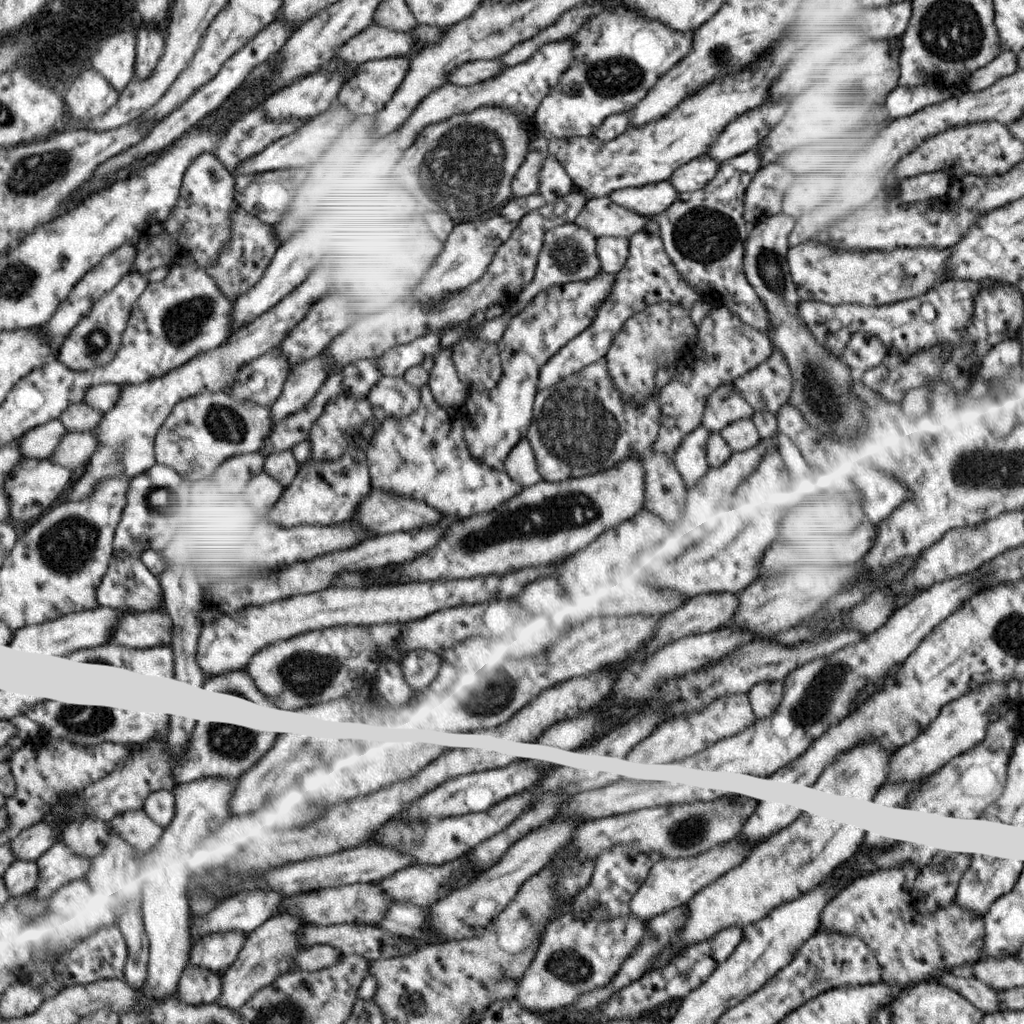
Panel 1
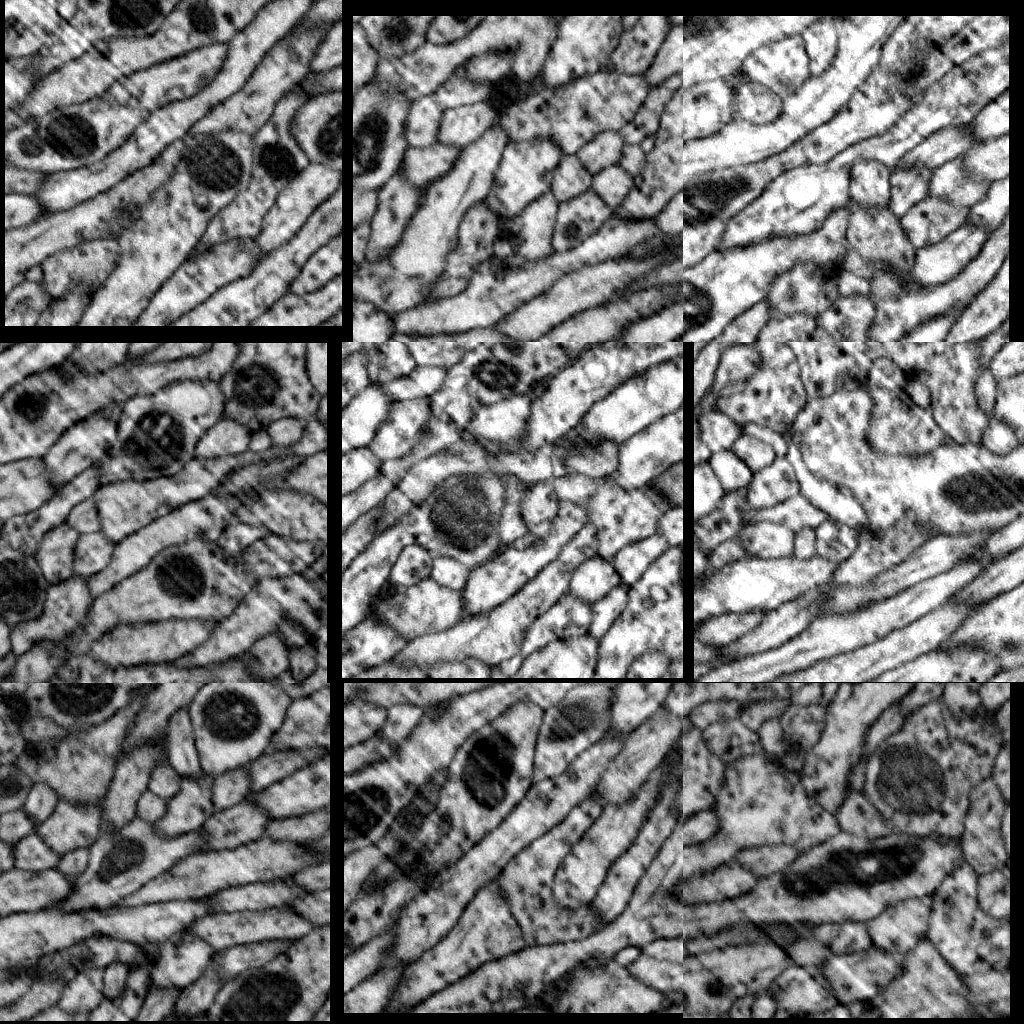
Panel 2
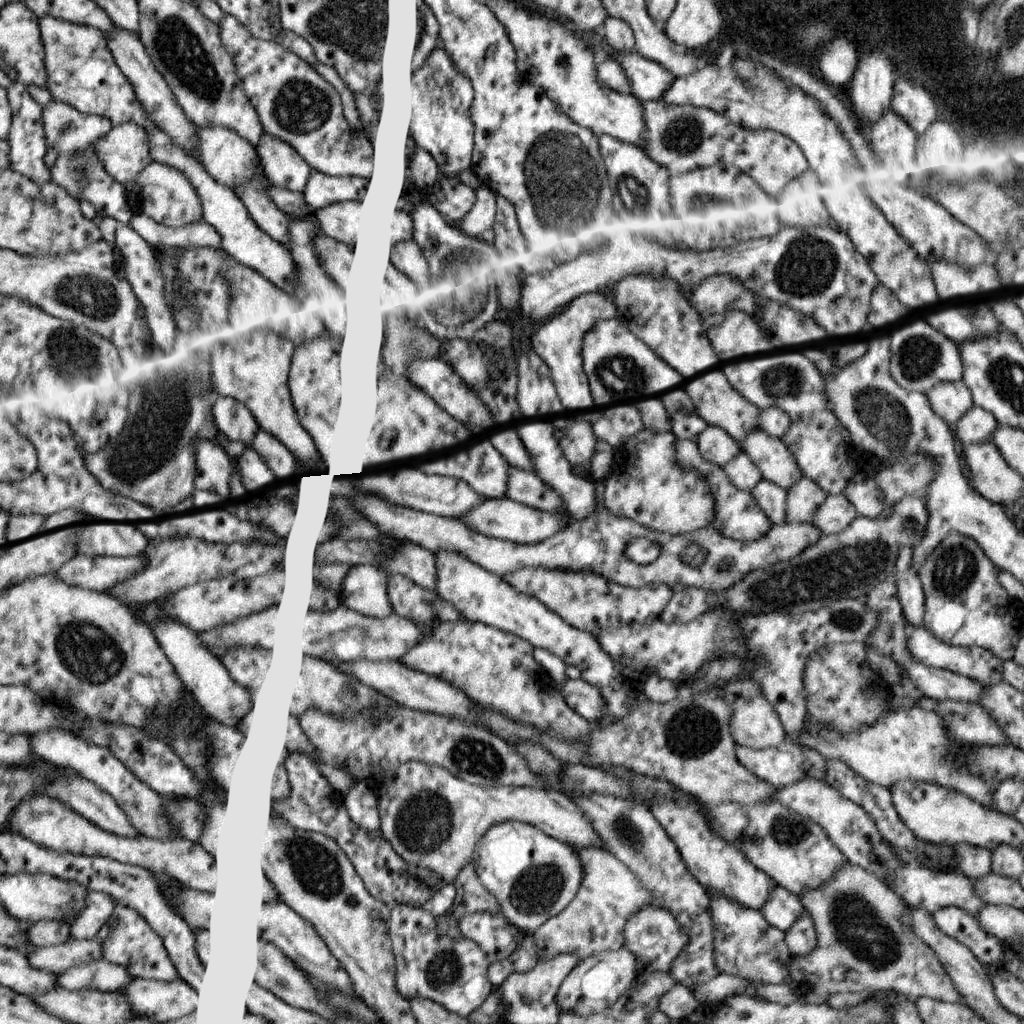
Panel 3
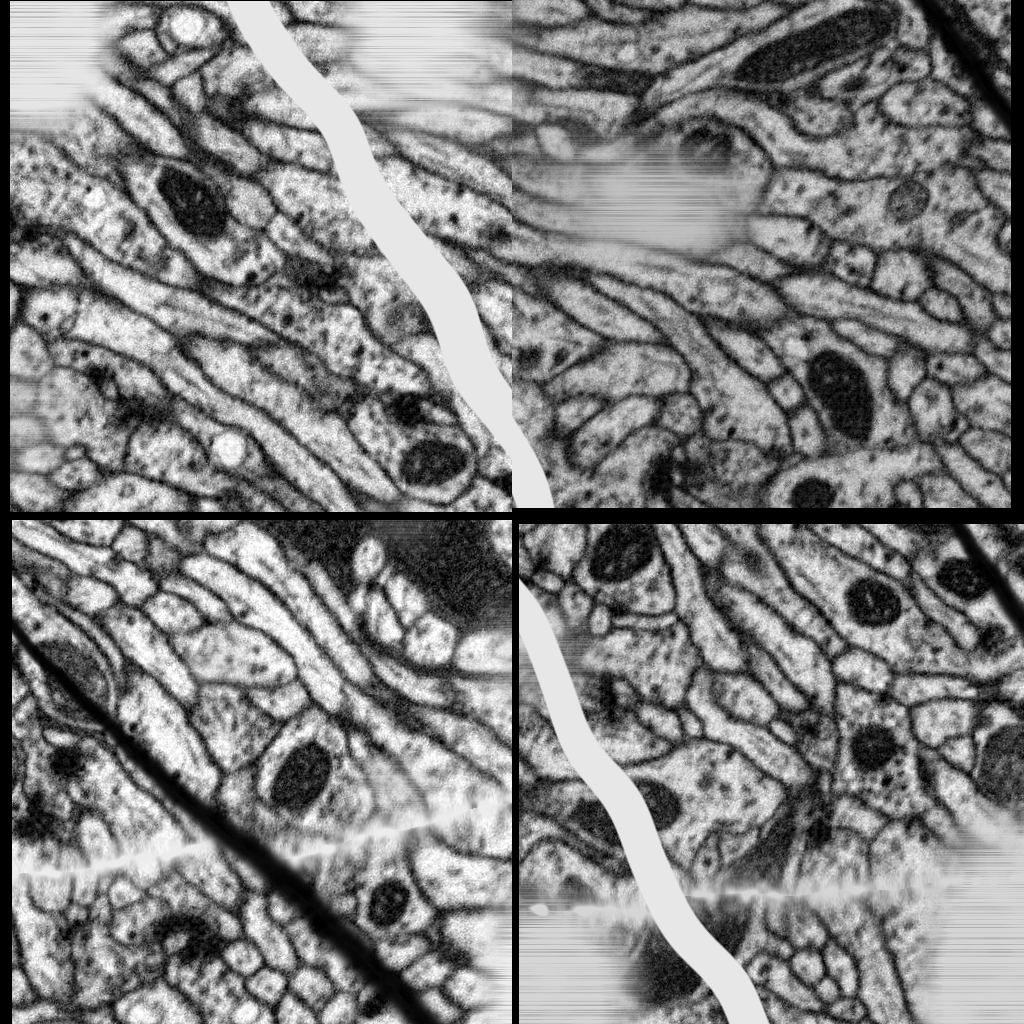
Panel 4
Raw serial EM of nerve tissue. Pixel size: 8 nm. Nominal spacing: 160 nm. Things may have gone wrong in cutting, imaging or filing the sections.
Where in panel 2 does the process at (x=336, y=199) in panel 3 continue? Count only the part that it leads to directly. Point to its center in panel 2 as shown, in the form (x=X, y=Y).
(x=630, y=563)

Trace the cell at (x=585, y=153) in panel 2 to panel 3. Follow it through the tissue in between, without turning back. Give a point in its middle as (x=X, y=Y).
(x=802, y=499)

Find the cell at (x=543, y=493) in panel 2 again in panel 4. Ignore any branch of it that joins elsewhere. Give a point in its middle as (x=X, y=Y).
(x=1015, y=689)

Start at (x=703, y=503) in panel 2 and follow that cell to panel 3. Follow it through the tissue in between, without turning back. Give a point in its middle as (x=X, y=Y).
(x=278, y=457)

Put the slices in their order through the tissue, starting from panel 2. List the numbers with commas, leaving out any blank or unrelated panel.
2, 1, 4, 3

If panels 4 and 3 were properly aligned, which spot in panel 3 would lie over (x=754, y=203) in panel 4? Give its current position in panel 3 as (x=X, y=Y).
(x=759, y=731)

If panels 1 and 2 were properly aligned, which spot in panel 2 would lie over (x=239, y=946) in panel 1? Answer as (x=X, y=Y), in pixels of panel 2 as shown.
(x=219, y=936)

